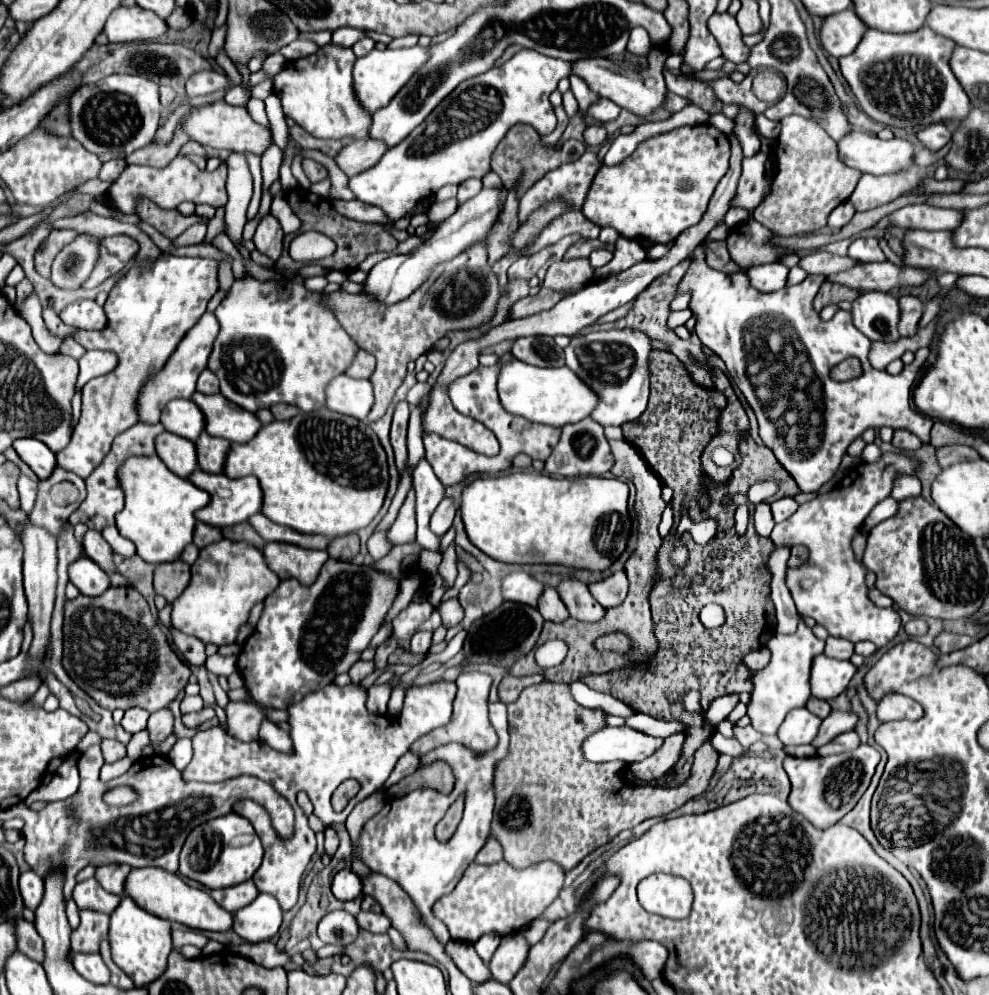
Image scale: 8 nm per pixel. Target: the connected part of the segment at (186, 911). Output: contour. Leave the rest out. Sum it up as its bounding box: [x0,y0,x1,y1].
[126,868,232,930]

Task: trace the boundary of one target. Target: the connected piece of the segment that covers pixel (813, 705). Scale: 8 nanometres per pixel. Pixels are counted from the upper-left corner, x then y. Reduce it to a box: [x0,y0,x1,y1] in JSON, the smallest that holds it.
[806,698,830,718]

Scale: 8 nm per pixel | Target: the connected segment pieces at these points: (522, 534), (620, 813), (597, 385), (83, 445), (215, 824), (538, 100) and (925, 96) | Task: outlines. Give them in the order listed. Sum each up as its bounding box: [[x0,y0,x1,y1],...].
[[460,472,632,572],[492,682,718,870],[566,328,650,426],[56,254,218,478],[180,812,262,888],[350,48,570,222],[840,26,970,128]]

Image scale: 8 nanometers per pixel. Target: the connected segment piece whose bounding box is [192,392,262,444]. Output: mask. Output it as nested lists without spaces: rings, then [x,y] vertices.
[[[194,392],[192,400],[202,410],[206,420],[204,430],[210,436],[244,444],[244,442],[250,442],[252,436],[256,436],[256,432],[262,428],[256,414],[242,410],[234,402],[226,400],[222,394],[206,396],[202,392]]]

